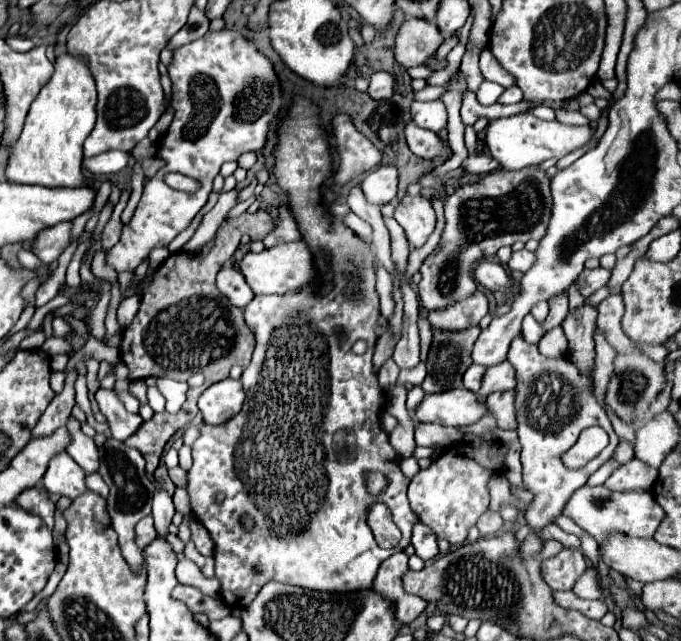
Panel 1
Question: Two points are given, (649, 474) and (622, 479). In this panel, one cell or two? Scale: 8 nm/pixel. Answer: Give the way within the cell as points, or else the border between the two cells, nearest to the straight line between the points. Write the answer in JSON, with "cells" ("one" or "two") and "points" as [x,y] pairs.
{"cells":"one","points":[[636,480]]}

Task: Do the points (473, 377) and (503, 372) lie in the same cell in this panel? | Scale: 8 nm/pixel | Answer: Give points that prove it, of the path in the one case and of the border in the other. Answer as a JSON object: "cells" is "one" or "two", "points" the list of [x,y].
{"cells":"two","points":[[478,393],[481,389],[483,376],[487,368]]}

